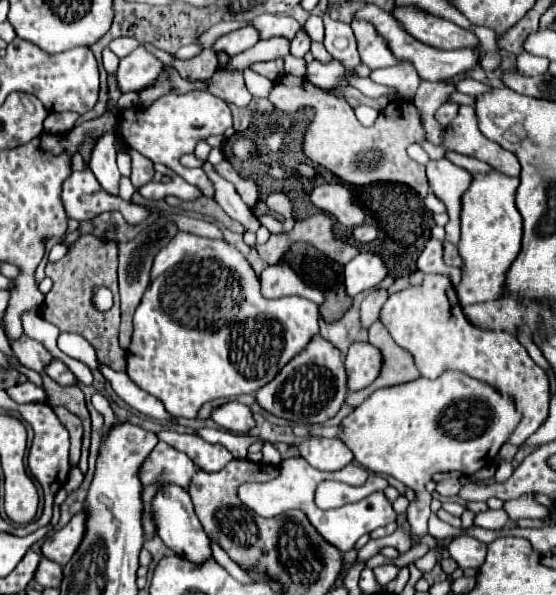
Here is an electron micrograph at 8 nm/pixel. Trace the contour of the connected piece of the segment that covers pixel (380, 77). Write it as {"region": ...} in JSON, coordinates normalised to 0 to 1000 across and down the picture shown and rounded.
{"region":[[[705,111],[705,114],[691,114],[691,118],[669,118],[665,131],[680,141],[694,141],[712,148],[723,161],[745,161],[745,155],[752,151],[759,131],[752,128],[752,121],[745,118],[745,111]]]}

